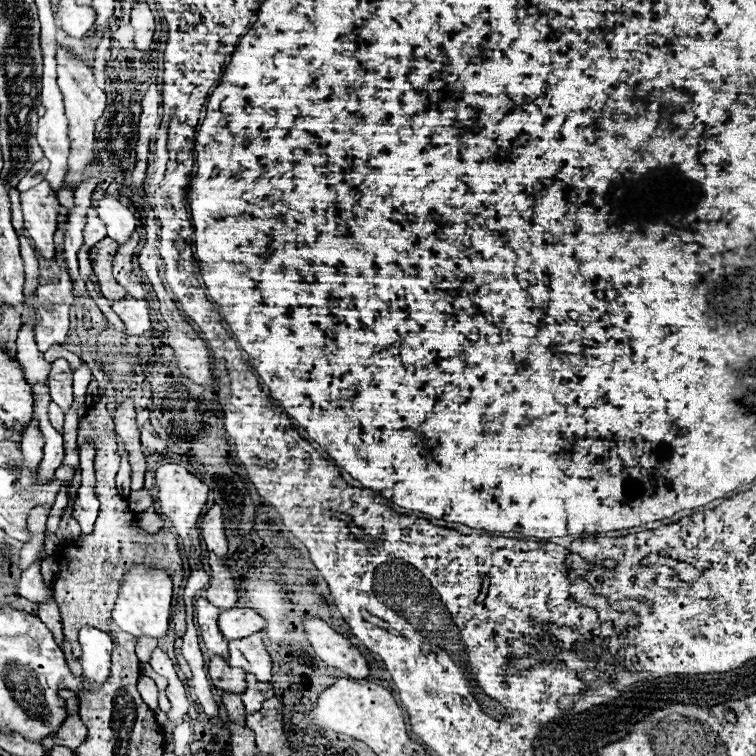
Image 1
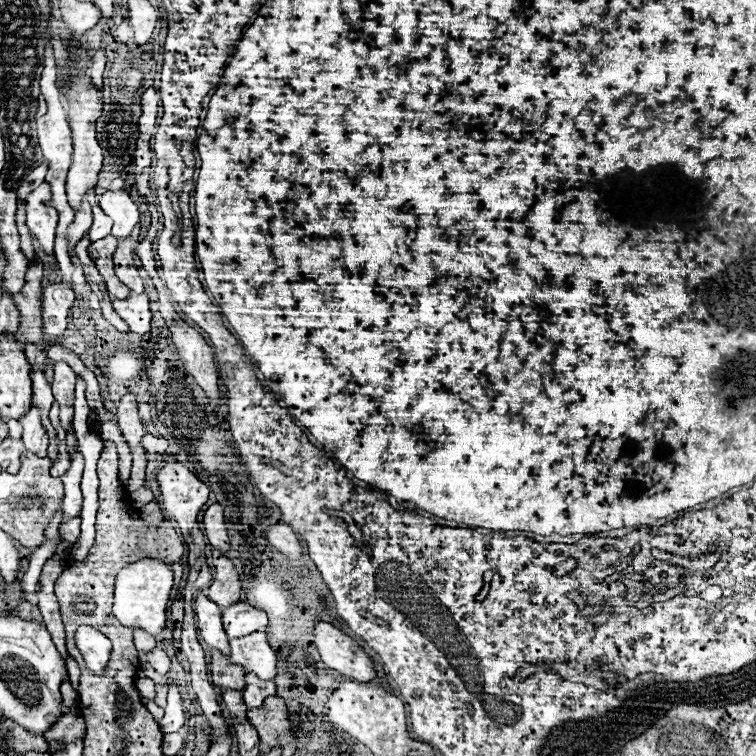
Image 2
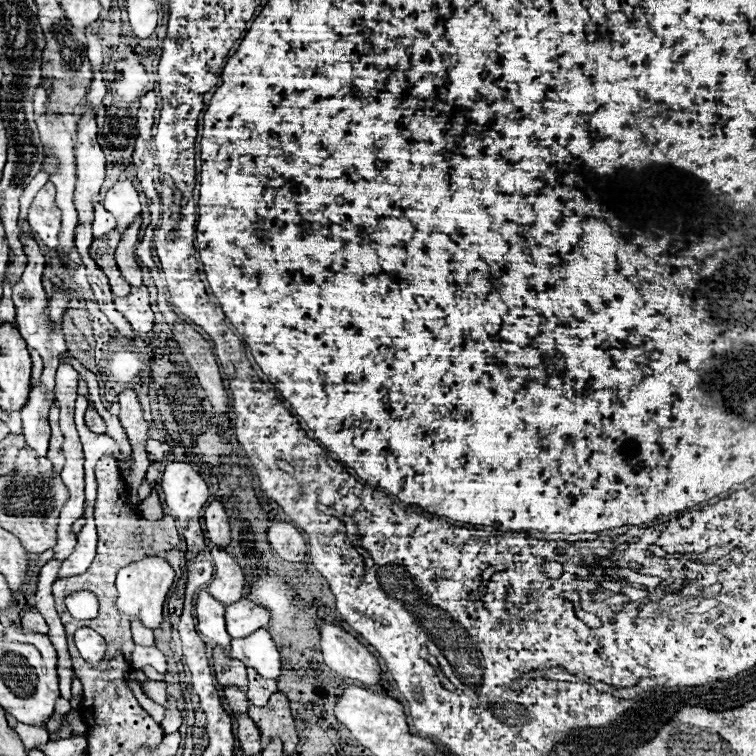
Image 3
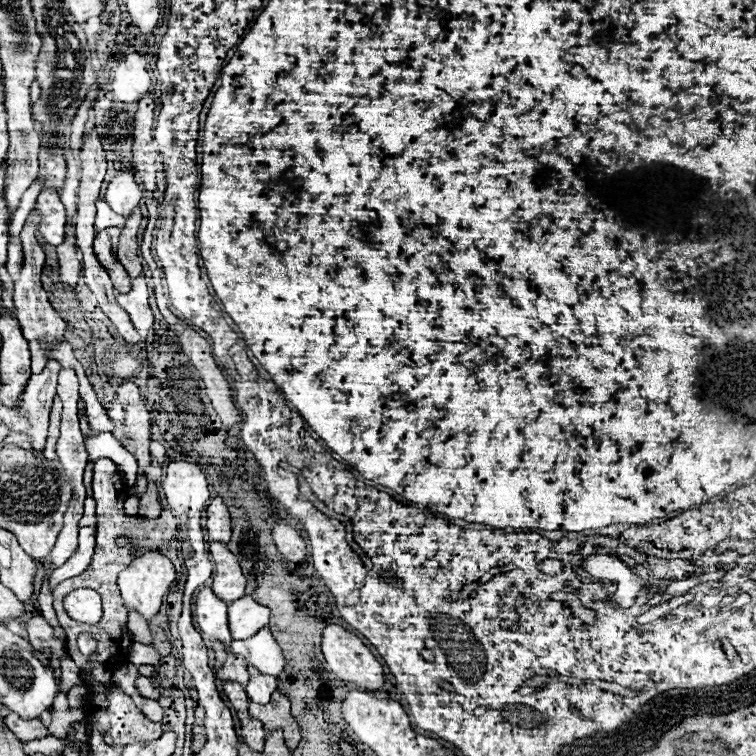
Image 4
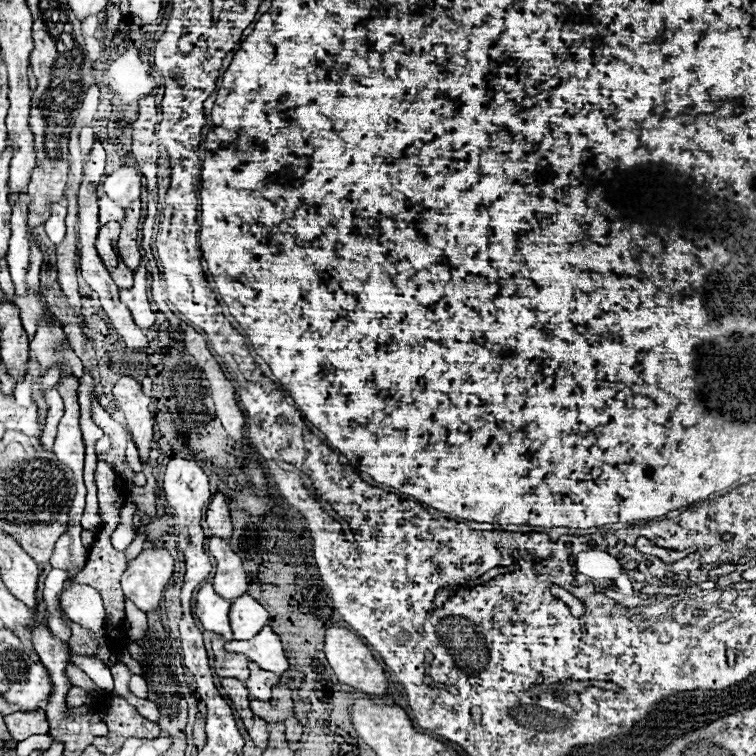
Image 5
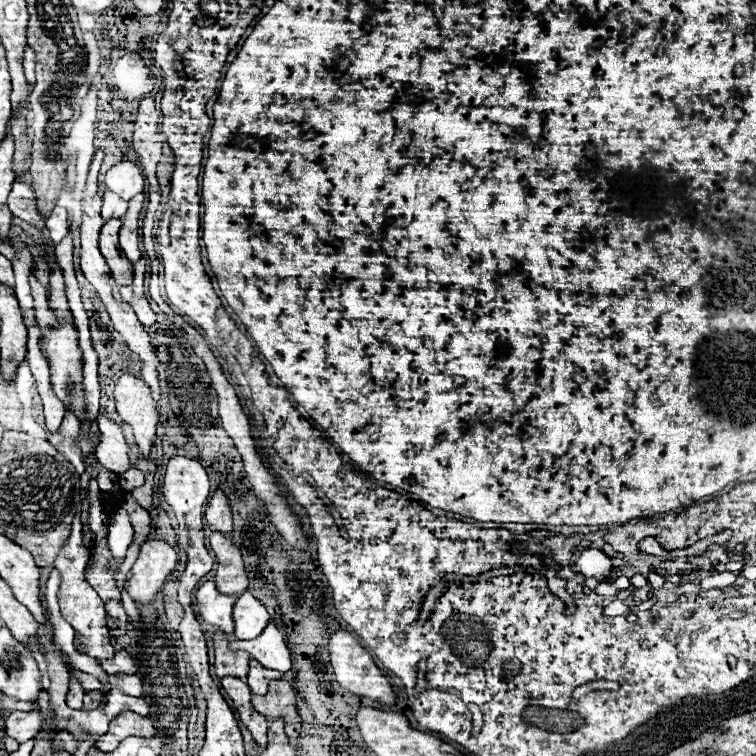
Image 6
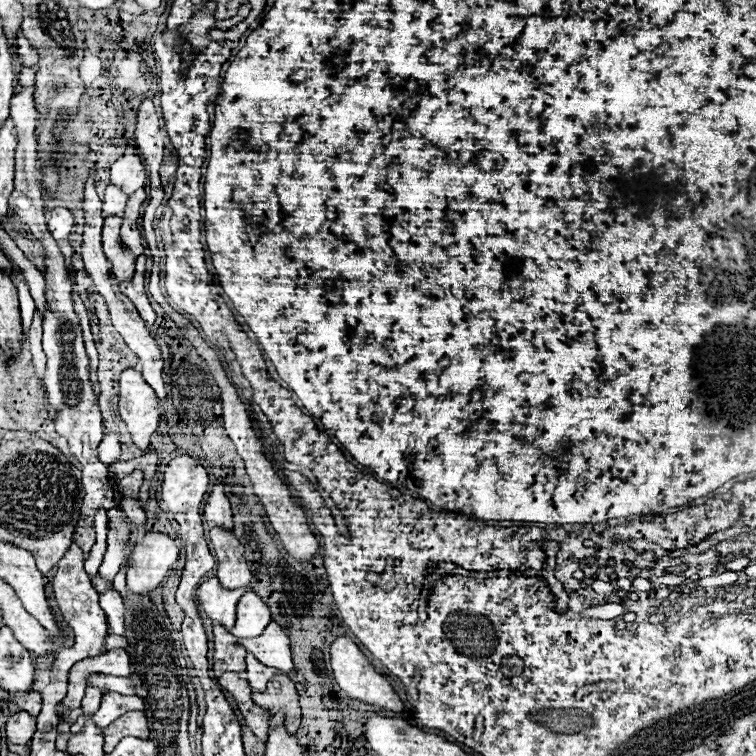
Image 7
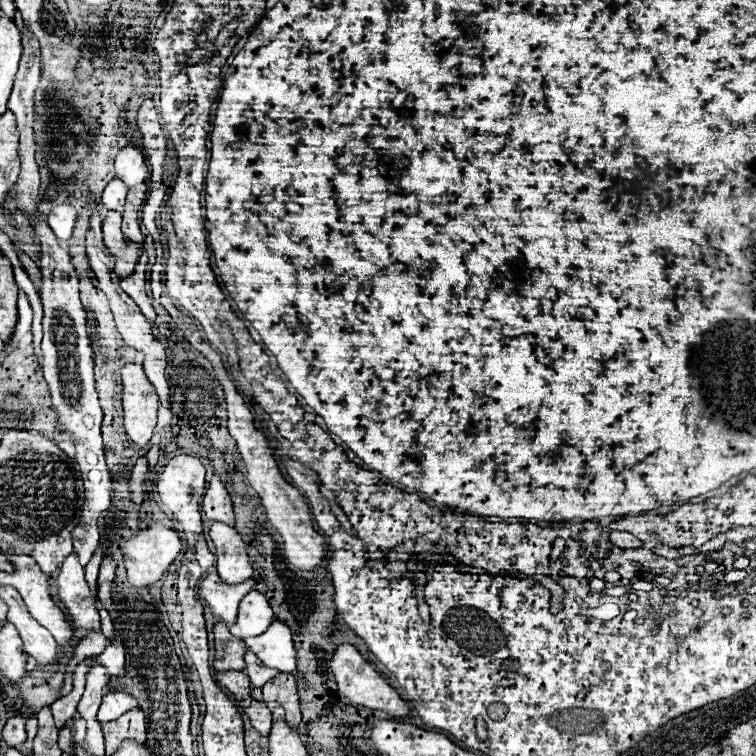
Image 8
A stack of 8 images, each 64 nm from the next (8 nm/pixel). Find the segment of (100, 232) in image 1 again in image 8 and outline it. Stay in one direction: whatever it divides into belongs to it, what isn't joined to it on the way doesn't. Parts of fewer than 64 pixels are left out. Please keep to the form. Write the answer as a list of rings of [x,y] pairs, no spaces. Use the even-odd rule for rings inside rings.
[[[118,178],[110,180],[102,192],[102,204],[108,208],[108,210],[118,210],[122,212],[124,208],[124,200],[126,200],[126,192],[128,192],[128,186],[124,182],[120,182]]]

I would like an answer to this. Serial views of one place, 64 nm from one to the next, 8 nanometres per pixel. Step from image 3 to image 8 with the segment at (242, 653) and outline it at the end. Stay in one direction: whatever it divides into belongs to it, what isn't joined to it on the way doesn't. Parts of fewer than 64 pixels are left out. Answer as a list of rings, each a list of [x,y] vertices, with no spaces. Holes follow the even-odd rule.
[[[274,620],[264,634],[248,638],[244,642],[266,666],[276,668],[280,672],[296,670],[296,648],[292,632],[284,622]]]

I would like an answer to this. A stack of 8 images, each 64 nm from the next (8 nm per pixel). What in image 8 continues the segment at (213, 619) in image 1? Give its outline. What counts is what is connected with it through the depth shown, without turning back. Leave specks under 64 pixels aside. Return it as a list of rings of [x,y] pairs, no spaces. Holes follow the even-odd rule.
[[[210,572],[200,584],[200,598],[208,602],[210,610],[214,612],[214,618],[224,620],[226,624],[234,624],[238,614],[238,604],[252,590],[252,586],[254,586],[254,578],[230,586],[222,582],[216,572]]]

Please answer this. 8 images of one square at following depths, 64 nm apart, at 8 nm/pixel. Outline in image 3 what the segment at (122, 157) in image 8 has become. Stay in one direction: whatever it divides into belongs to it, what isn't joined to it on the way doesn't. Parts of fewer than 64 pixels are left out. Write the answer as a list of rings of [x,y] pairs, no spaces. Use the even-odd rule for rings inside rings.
[[[130,180],[116,182],[104,196],[104,206],[108,212],[112,212],[118,218],[118,232],[124,232],[128,224],[140,214],[140,200],[138,192],[134,190]]]

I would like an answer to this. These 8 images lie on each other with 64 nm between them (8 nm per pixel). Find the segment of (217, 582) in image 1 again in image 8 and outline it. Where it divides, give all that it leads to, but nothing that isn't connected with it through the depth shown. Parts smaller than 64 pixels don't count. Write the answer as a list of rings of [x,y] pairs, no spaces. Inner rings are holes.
[[[214,522],[210,526],[210,538],[216,548],[216,568],[224,582],[240,584],[252,576],[252,564],[246,554],[246,544],[234,526]]]

